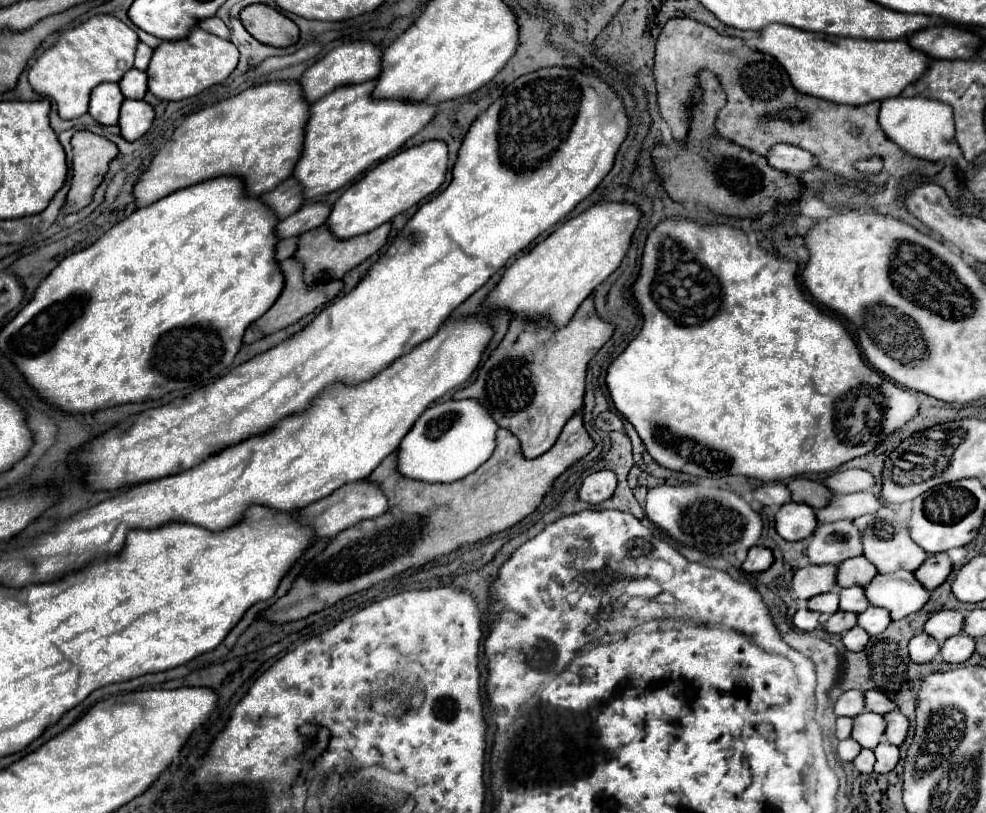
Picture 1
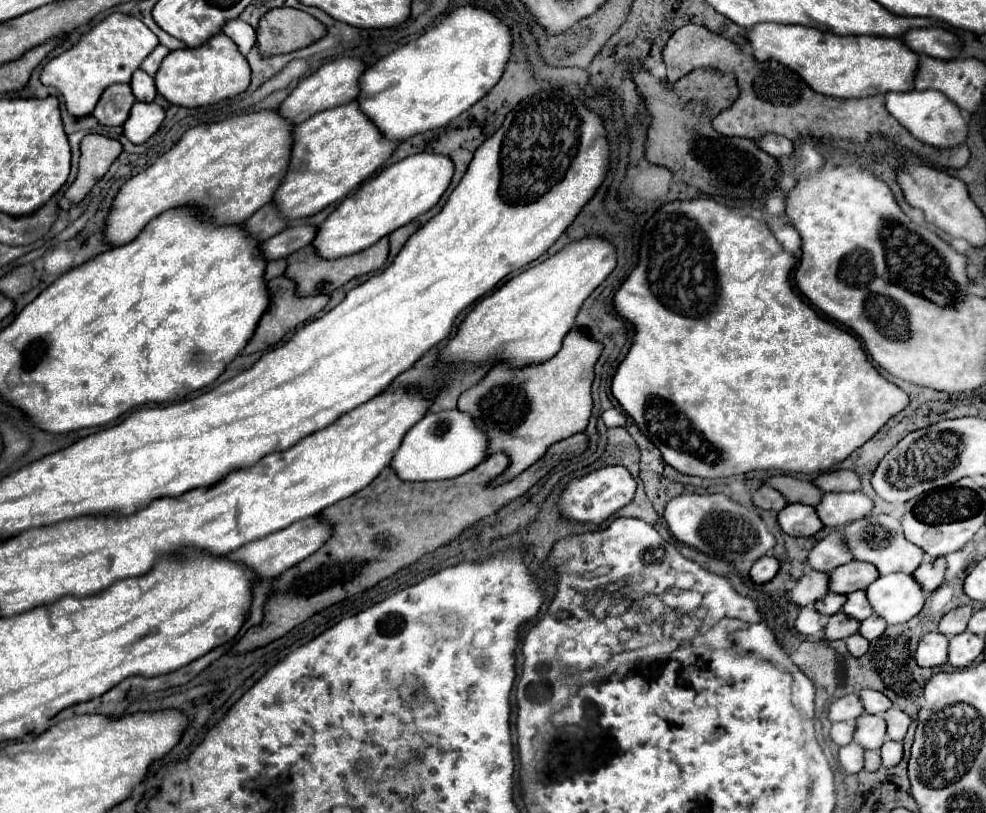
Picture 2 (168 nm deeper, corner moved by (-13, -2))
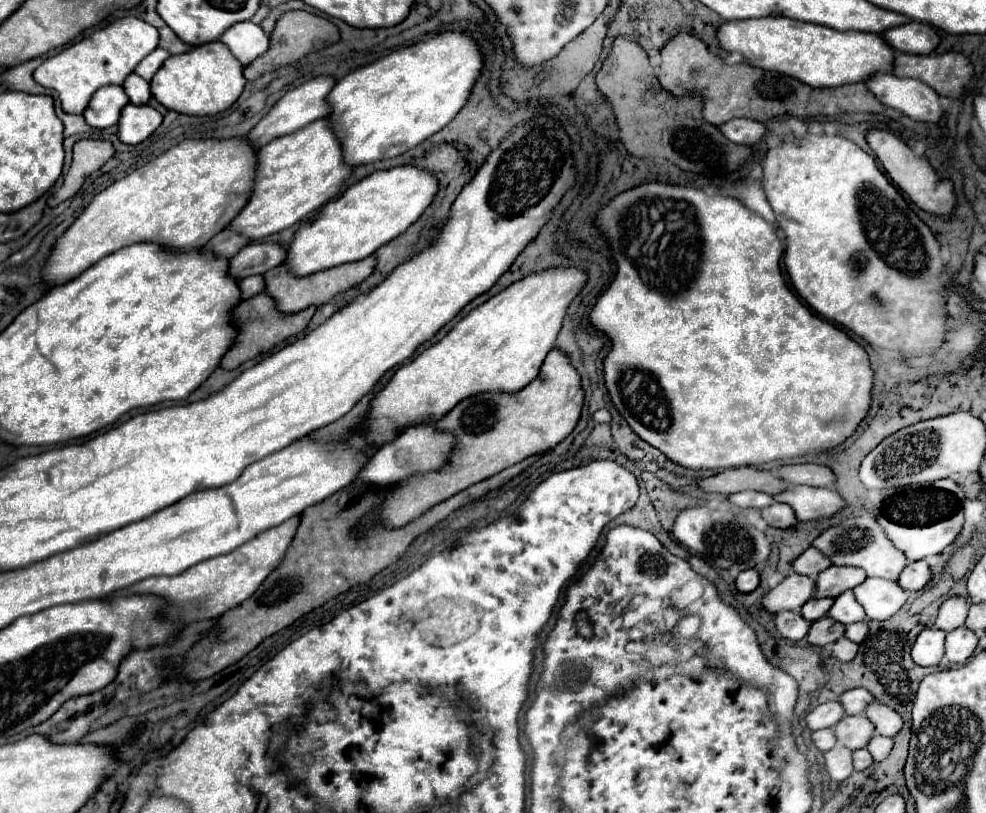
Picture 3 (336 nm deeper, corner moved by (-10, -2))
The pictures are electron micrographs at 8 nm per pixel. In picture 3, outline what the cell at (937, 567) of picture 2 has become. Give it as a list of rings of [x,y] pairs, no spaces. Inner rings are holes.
[[[914,561],[900,573],[900,587],[908,591],[920,591],[932,581],[932,569],[926,561]]]

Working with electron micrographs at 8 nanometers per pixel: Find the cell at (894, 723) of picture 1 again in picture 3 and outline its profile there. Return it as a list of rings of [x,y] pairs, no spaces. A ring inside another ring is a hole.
[[[878,701],[868,705],[864,715],[868,719],[872,719],[872,723],[876,725],[876,733],[884,735],[884,737],[894,737],[904,727],[902,717],[894,709],[890,709],[888,705],[878,703]]]

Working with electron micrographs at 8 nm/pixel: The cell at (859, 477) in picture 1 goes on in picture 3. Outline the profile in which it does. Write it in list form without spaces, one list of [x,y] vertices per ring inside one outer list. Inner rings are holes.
[[[812,463],[780,467],[780,477],[790,485],[808,485],[808,487],[834,487],[836,483],[836,475],[830,467]]]

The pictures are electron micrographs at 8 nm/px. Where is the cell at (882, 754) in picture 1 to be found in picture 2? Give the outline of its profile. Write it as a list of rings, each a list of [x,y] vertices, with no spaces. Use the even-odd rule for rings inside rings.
[[[885,741],[879,751],[881,751],[883,767],[893,767],[893,765],[897,765],[897,763],[901,761],[901,757],[903,757],[903,743]]]

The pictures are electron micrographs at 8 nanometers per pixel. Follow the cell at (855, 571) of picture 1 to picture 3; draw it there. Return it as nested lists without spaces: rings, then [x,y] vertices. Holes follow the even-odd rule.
[[[828,567],[816,579],[818,597],[838,597],[848,589],[858,587],[866,581],[866,571],[858,567]]]

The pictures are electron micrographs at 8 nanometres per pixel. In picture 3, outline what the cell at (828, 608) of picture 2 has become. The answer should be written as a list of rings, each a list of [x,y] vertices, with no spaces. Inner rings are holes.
[[[810,599],[810,601],[802,607],[802,615],[804,615],[808,621],[818,621],[818,619],[822,619],[822,617],[828,615],[832,603],[834,603],[834,599]]]

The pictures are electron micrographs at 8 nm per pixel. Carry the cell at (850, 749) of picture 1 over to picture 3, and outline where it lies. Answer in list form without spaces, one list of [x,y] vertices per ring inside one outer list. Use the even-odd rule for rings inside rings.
[[[836,745],[834,749],[826,751],[824,753],[824,759],[826,759],[826,769],[828,769],[828,775],[832,781],[840,783],[844,779],[848,779],[854,771],[854,765],[852,765],[852,751],[844,745]]]

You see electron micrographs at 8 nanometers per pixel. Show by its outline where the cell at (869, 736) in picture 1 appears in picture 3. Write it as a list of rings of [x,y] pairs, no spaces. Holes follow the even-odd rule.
[[[848,715],[834,727],[836,739],[848,749],[862,749],[874,737],[874,723],[866,715]]]

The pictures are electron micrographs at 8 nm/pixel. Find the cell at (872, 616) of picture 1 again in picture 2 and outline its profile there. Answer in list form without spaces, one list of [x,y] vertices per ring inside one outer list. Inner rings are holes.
[[[871,615],[871,617],[867,617],[865,621],[861,621],[861,625],[859,625],[859,633],[865,637],[865,639],[869,639],[869,641],[873,641],[873,639],[877,639],[883,631],[885,631],[885,621],[883,619],[877,619],[877,615]]]

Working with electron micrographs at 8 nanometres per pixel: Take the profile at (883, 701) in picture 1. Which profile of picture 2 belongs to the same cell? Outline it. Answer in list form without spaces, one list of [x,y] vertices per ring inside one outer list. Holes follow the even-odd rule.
[[[861,689],[859,699],[863,703],[865,713],[883,713],[891,707],[891,701],[883,693],[873,691],[873,689]]]

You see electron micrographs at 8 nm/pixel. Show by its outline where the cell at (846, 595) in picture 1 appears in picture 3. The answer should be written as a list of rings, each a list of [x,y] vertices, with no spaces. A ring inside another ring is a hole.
[[[844,591],[840,597],[836,597],[832,609],[828,611],[828,617],[836,619],[838,623],[850,625],[850,623],[856,623],[856,621],[864,619],[866,613],[864,613],[864,607],[860,607],[860,603],[856,601],[854,593],[852,591]]]

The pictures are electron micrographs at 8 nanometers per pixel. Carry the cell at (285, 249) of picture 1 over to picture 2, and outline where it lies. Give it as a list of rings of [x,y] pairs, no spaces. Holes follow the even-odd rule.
[[[281,259],[281,261],[269,261],[267,267],[265,267],[265,281],[271,281],[271,279],[283,275],[285,273],[285,267],[287,267],[285,265],[285,259]]]

